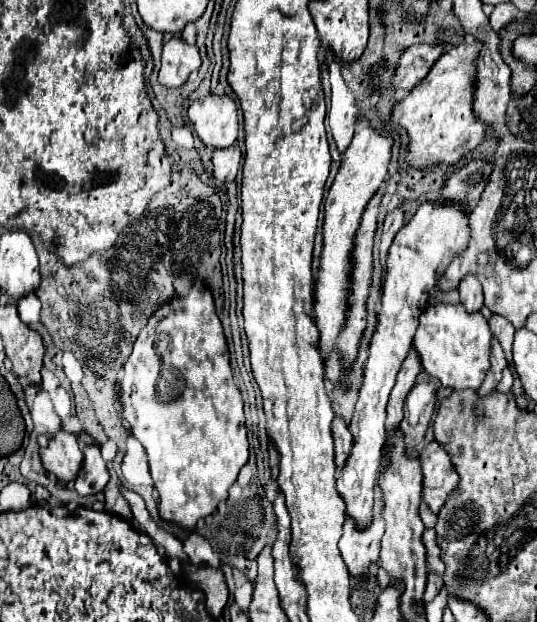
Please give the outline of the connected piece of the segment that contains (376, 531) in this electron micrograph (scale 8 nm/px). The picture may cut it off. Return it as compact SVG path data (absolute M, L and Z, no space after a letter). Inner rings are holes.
M376 481L372 523L368 527L360 529L352 517L346 517L346 521L344 521L344 533L342 533L338 547L350 569L350 577L354 577L354 579L362 579L368 573L370 563L374 563L378 559L380 541L384 535L382 511L384 511L384 493L380 489L380 483Z

